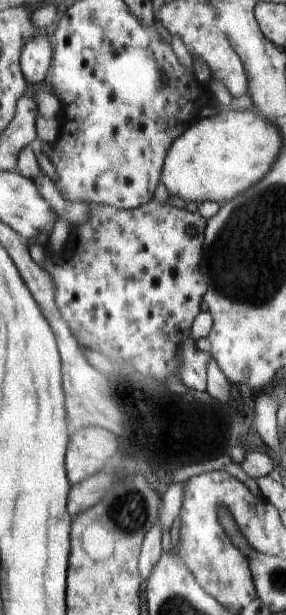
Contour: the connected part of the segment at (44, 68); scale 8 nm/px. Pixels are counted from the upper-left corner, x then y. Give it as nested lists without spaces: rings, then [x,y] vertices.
[[[42,32],[38,39],[24,46],[20,58],[20,67],[29,85],[44,86],[48,82],[51,63],[51,46],[45,32]]]

